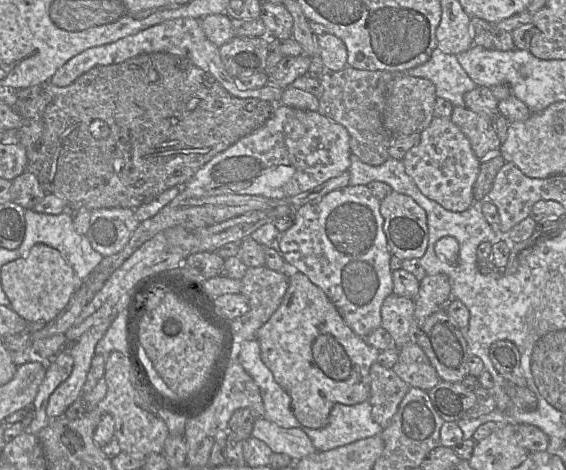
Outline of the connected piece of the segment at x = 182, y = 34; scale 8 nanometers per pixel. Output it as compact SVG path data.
M196 18L171 19L123 37L115 42L88 48L67 61L52 75L49 82L55 86L67 86L93 67L118 64L139 54L164 52L189 59L197 67L214 76L235 97L258 98L280 104L284 89L273 84L267 84L257 89L240 90L238 88L235 77L230 75L225 68L219 47L207 38L200 22L201 19Z

